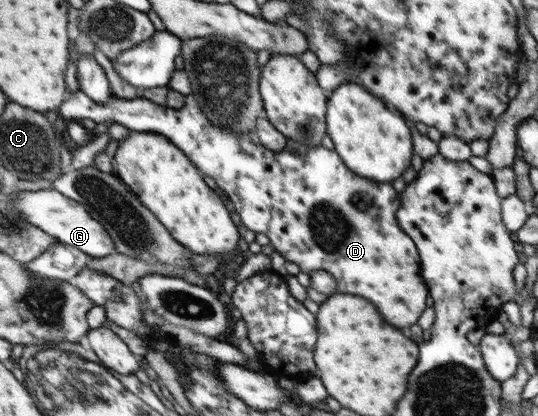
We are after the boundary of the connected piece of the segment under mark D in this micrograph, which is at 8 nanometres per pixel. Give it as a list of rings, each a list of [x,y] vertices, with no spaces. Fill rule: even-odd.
[[[76,91],[70,93],[69,100],[62,104],[61,108],[57,111],[65,119],[71,119],[72,121],[82,122],[84,118],[90,118],[96,123],[112,121],[114,123],[122,124],[130,130],[136,132],[157,132],[158,134],[164,135],[168,140],[171,140],[184,155],[192,161],[192,164],[202,172],[204,176],[213,178],[218,187],[220,187],[226,193],[226,196],[230,199],[230,202],[235,206],[235,212],[241,218],[242,224],[246,226],[248,230],[252,230],[255,234],[266,234],[270,239],[271,245],[275,248],[276,253],[280,253],[286,261],[294,262],[298,264],[300,271],[306,274],[312,274],[315,270],[325,270],[329,272],[336,281],[335,292],[342,292],[342,294],[358,294],[362,298],[368,298],[374,302],[374,306],[378,308],[378,312],[386,318],[386,322],[390,322],[392,326],[396,328],[404,328],[404,326],[412,326],[418,322],[418,318],[424,312],[426,308],[426,300],[428,300],[429,290],[427,289],[427,284],[424,282],[422,276],[421,262],[419,257],[418,249],[416,248],[415,242],[402,230],[402,227],[398,224],[396,213],[401,206],[401,193],[397,192],[394,187],[392,187],[391,182],[376,182],[375,180],[370,180],[369,178],[364,178],[359,174],[356,174],[353,170],[350,170],[344,162],[340,159],[340,156],[335,150],[326,149],[323,145],[320,146],[306,146],[302,142],[294,142],[289,140],[286,146],[274,152],[265,149],[262,145],[258,145],[248,137],[248,133],[244,132],[232,132],[231,130],[226,130],[221,128],[221,126],[214,126],[208,119],[207,116],[199,108],[199,104],[192,100],[193,96],[190,94],[186,96],[186,102],[184,106],[179,109],[173,109],[168,106],[162,106],[156,104],[155,102],[146,100],[143,96],[132,100],[122,100],[116,96],[111,95],[106,102],[98,104],[94,102],[91,98],[88,98],[82,91]]]

